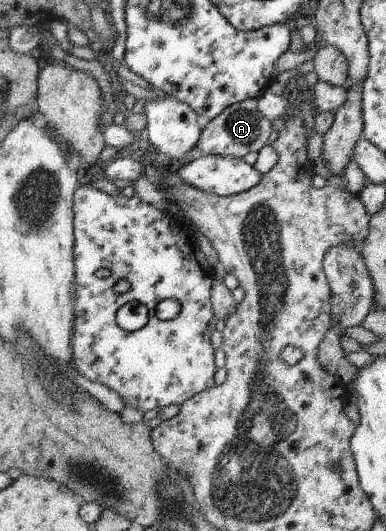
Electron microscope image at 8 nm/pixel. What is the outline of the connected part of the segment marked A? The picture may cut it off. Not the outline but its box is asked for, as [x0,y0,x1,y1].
[198,99,273,159]

